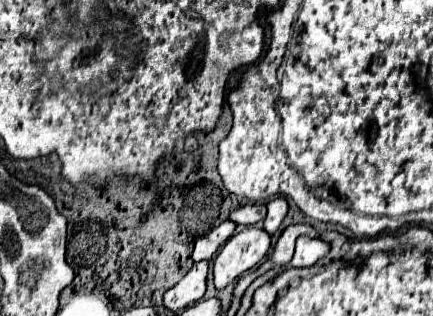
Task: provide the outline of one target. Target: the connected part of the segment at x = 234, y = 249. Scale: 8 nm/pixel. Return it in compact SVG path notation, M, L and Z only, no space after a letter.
M248 227L232 235L214 259L214 285L222 291L242 273L250 271L268 257L270 235L264 229Z

